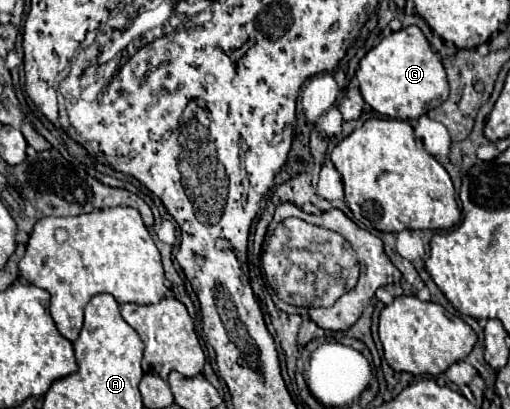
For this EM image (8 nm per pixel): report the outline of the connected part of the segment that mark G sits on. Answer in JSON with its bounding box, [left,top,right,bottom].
[357,25,449,119]

